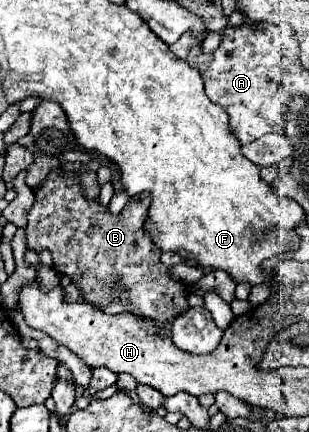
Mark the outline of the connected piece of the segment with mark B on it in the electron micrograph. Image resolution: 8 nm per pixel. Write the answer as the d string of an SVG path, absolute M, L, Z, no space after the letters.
M53 169L35 189L35 203L29 211L27 249L49 249L55 269L81 289L85 303L107 315L133 313L159 323L171 323L187 313L191 287L171 277L169 267L159 261L161 249L145 233L151 195L131 197L119 215L113 215L99 199L87 199L79 175Z

